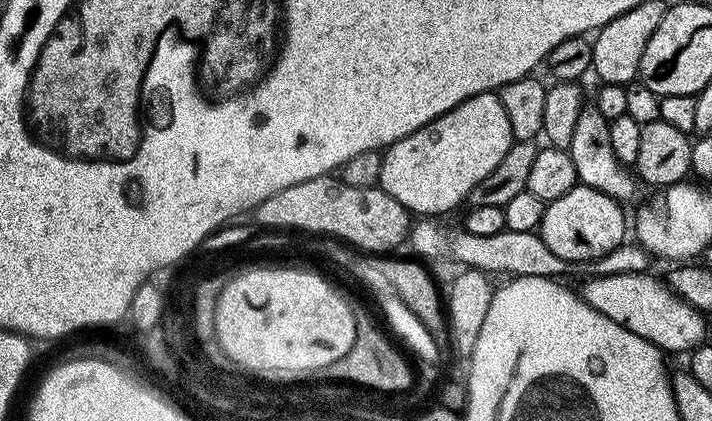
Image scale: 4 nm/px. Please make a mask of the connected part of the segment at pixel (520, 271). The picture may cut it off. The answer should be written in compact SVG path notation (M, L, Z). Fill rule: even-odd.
M426 218L415 223L410 233L410 245L421 259L432 262L432 254L456 254L457 258L462 258L462 266L466 268L483 271L487 274L500 272L505 276L524 277L546 277L568 278L564 276L580 276L579 278L591 278L593 276L613 276L614 273L638 273L648 272L652 256L640 244L636 242L626 242L596 260L566 260L558 258L548 246L546 246L539 233L528 231L510 231L504 229L496 235L483 237L474 235L466 230L466 238L454 238L450 236L450 248L446 242L446 236L450 234L450 226L440 225L439 221Z

